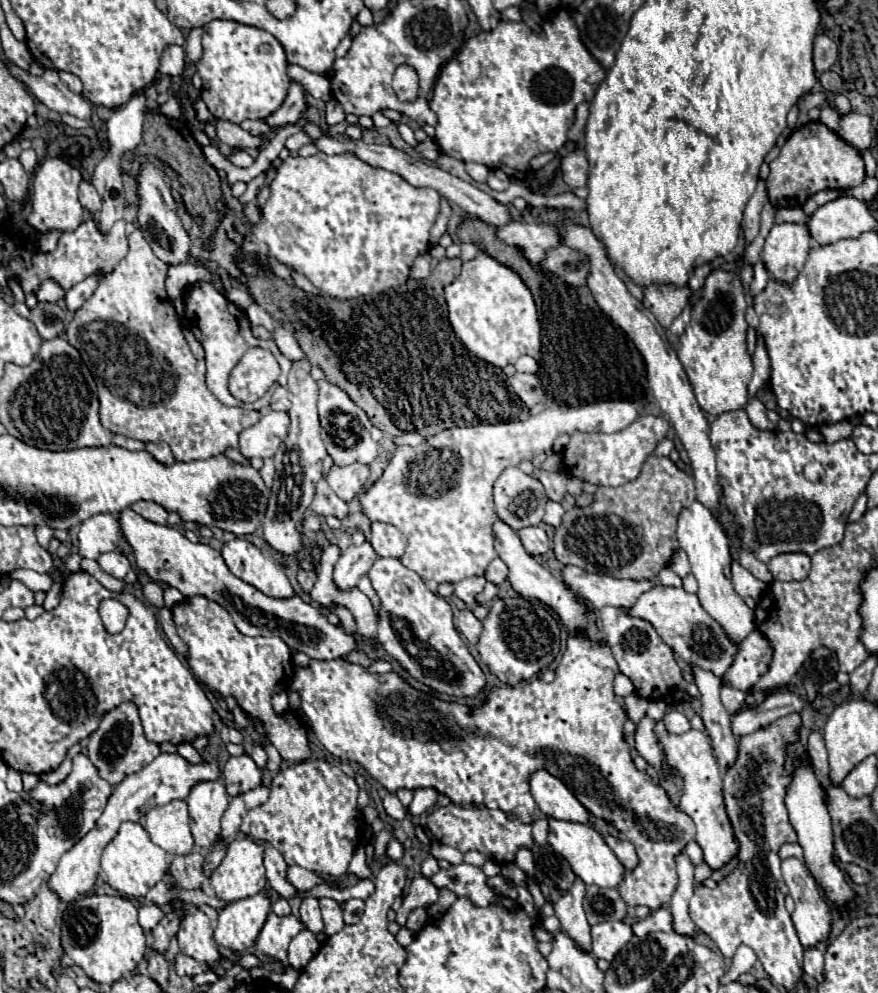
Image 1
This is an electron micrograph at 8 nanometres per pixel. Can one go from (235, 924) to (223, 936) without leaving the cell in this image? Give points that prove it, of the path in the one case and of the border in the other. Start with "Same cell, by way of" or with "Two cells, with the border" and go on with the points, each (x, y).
Same cell, by way of (230, 932)

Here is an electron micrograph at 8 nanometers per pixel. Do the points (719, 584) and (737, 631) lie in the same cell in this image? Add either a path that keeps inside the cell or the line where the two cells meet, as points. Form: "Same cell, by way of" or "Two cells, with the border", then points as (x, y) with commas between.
Same cell, by way of (719, 594)

